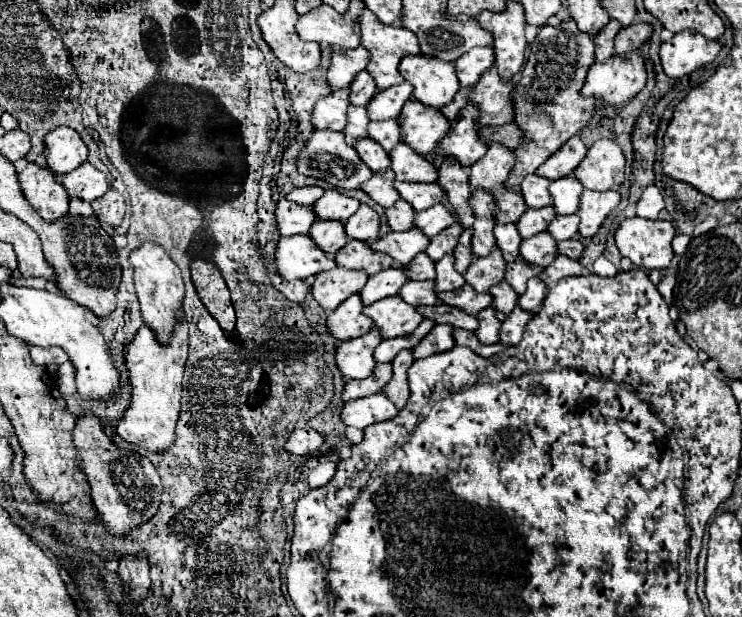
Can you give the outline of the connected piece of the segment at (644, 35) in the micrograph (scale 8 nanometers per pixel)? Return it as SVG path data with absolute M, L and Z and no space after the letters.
M642 22L622 28L614 38L614 56L624 56L628 52L638 50L650 38L650 34L652 34L652 26Z

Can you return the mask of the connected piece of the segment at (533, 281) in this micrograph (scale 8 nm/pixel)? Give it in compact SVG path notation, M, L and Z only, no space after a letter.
M530 278L526 292L522 296L518 296L518 306L526 312L536 312L536 308L542 304L544 296L546 296L546 284L542 284L542 280L538 280L538 278Z

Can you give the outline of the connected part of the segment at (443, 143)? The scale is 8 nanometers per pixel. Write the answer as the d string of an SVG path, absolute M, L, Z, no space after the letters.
M470 104L460 110L448 134L436 146L438 156L454 158L460 166L472 166L486 152L486 144L478 140L478 128L474 128L474 108Z

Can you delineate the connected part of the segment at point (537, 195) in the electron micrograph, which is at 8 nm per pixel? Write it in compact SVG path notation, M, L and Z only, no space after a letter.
M530 174L522 180L520 184L520 194L526 202L528 208L544 208L544 206L550 206L550 196L546 192L548 188L548 180L542 180L542 176L536 176L536 174Z

